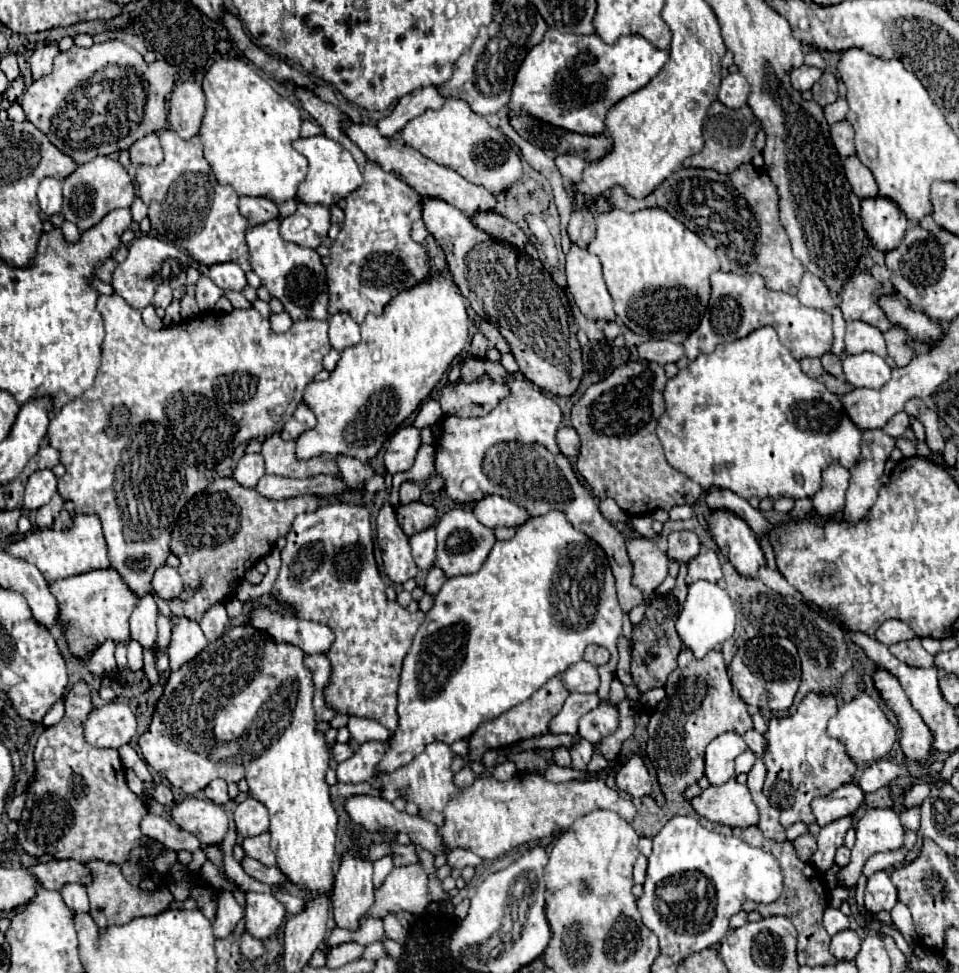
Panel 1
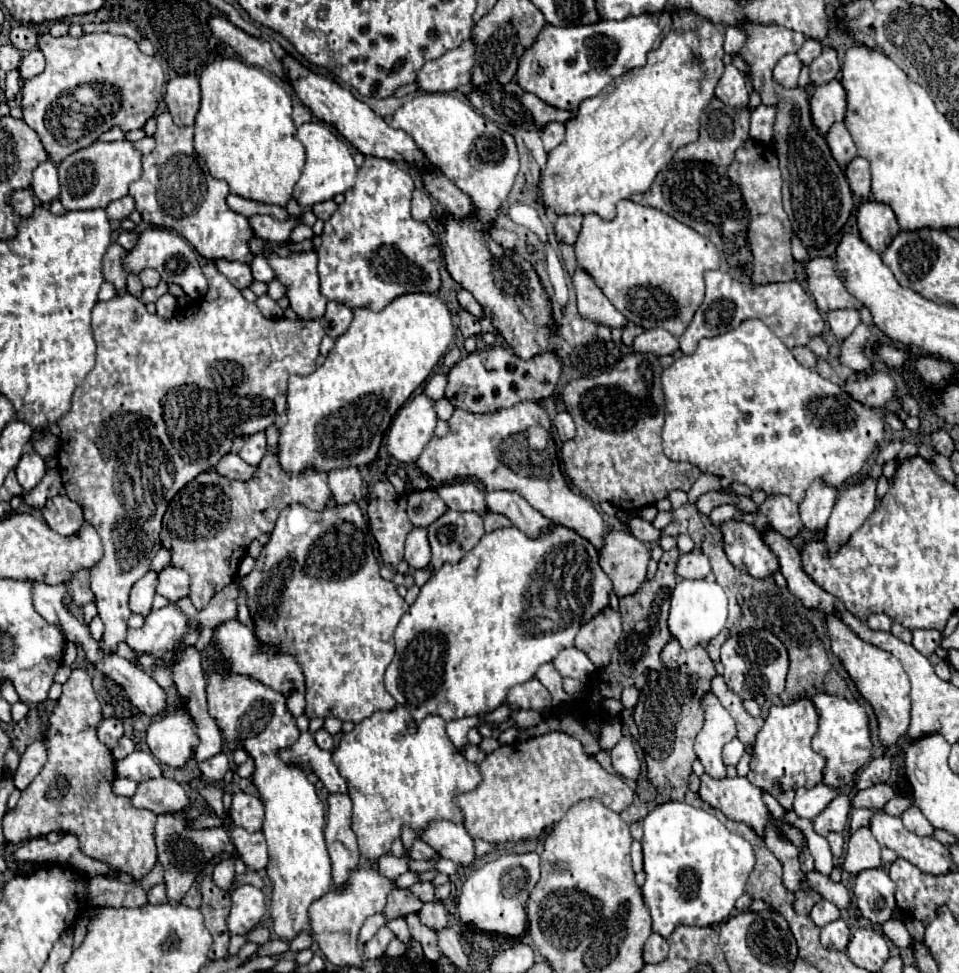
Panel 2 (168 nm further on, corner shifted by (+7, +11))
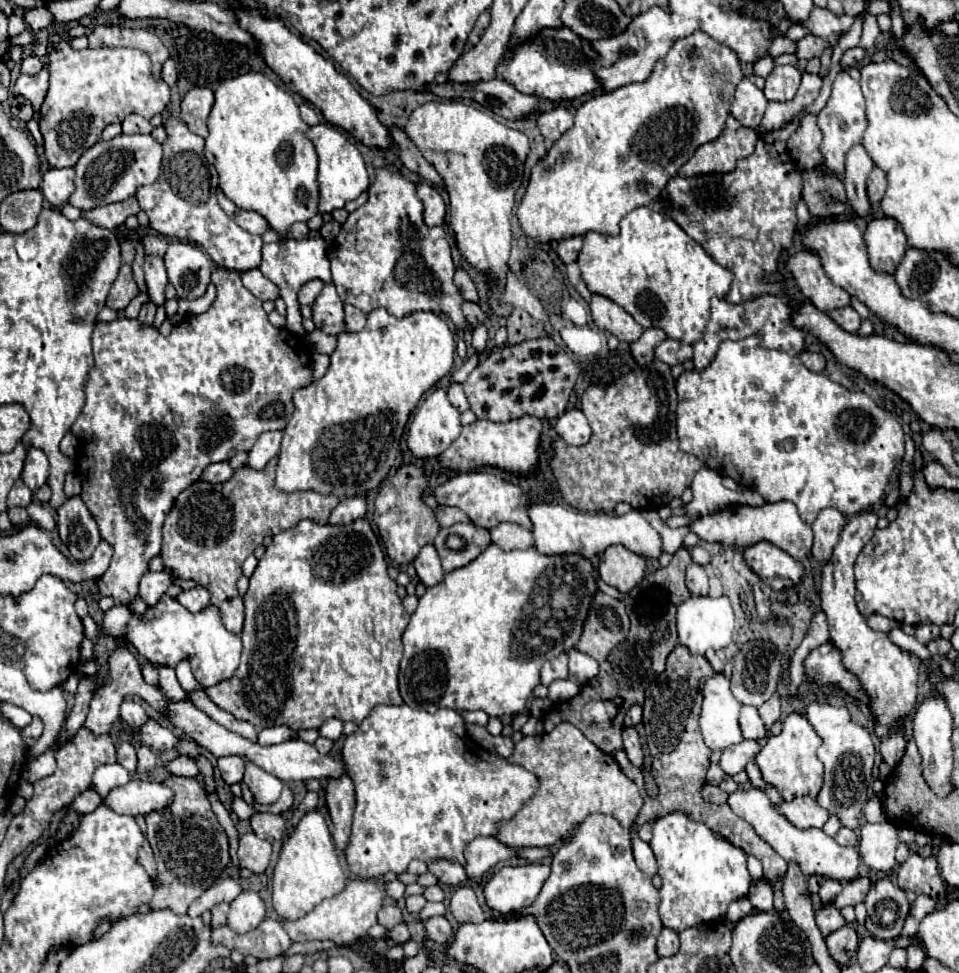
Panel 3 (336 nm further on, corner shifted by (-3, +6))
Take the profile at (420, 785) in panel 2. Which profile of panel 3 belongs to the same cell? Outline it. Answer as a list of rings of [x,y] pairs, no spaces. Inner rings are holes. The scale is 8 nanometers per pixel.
[[[406,704],[376,706],[358,730],[346,738],[342,760],[356,786],[356,810],[346,862],[358,878],[378,878],[388,872],[400,874],[414,858],[424,862],[432,858],[456,858],[456,862],[464,864],[464,846],[476,836],[494,836],[496,824],[512,818],[536,792],[534,774],[482,750],[466,734],[462,716],[448,708],[428,714]]]

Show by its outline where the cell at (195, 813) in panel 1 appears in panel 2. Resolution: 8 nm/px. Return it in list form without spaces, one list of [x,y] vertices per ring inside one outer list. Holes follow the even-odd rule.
[[[150,779],[140,781],[138,789],[130,797],[132,805],[138,809],[148,809],[152,813],[180,813],[190,805],[190,799],[180,783],[174,779]]]

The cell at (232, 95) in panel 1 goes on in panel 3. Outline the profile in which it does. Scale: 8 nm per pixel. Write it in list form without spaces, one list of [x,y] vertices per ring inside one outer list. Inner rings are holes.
[[[248,72],[222,79],[214,88],[216,102],[208,117],[208,138],[204,146],[206,160],[218,172],[220,190],[242,210],[254,210],[268,220],[272,230],[288,232],[294,222],[308,222],[316,210],[318,156],[306,138],[308,124],[302,122],[292,94],[278,88],[263,73]]]

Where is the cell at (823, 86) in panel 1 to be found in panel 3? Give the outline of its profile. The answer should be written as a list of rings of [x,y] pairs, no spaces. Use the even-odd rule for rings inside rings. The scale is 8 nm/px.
[[[850,48],[850,50],[846,50],[844,52],[844,56],[842,56],[842,60],[840,60],[840,66],[846,70],[846,68],[850,68],[850,66],[854,66],[856,62],[860,62],[862,58],[864,58],[864,50],[862,48]]]

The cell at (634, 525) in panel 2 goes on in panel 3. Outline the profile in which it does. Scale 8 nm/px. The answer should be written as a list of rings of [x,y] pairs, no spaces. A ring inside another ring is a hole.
[[[784,500],[784,502],[774,502],[774,504],[764,504],[758,508],[752,506],[728,506],[716,514],[710,516],[702,516],[698,518],[690,530],[706,542],[722,542],[722,544],[730,544],[730,546],[738,546],[738,548],[748,548],[760,540],[768,540],[774,546],[782,548],[784,552],[788,552],[792,558],[796,560],[804,560],[810,556],[812,550],[812,528],[810,524],[806,524],[800,516],[798,510],[792,502]]]

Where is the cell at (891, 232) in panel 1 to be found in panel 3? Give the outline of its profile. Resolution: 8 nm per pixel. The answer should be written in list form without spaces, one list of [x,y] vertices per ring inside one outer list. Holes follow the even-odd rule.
[[[888,216],[870,220],[864,240],[872,268],[892,274],[906,252],[906,234],[898,220]]]

